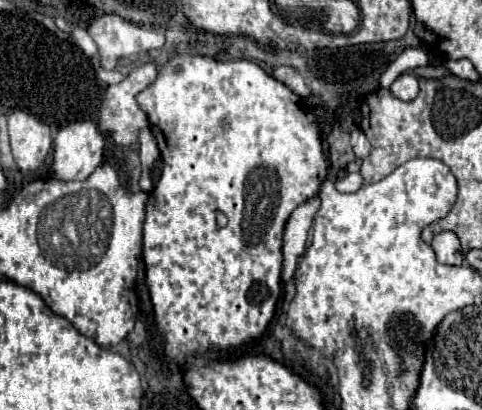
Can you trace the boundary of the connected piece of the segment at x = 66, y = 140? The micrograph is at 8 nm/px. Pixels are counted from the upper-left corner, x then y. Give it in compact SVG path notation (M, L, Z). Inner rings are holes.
M92 119L72 121L54 137L52 175L56 179L86 179L104 159L106 133Z

